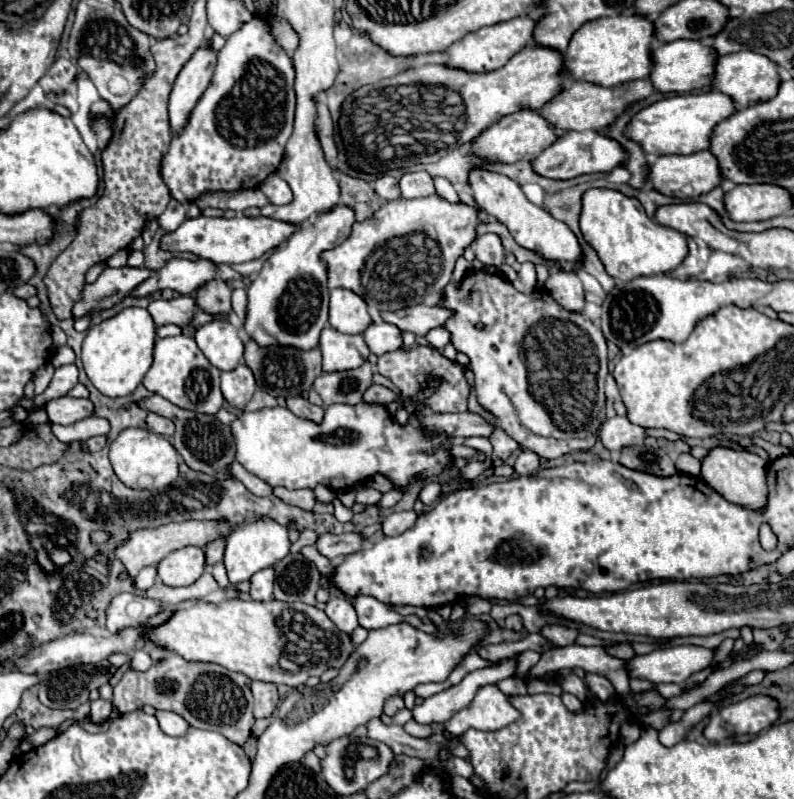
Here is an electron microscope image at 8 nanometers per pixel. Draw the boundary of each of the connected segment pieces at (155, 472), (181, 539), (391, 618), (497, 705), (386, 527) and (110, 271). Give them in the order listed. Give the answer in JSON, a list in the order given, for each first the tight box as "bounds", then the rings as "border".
[{"bounds":[109,427,177,489],"border":[[[141,427],[125,429],[109,445],[109,459],[117,477],[131,489],[163,489],[177,479],[177,451],[169,439]]]},{"bounds":[115,519,231,575],"border":[[[193,519],[183,521],[183,523],[159,525],[155,529],[137,529],[137,531],[131,531],[129,537],[121,545],[115,547],[115,555],[131,575],[137,575],[139,569],[143,569],[145,565],[157,565],[167,553],[171,553],[179,547],[195,545],[195,547],[203,549],[205,545],[209,545],[209,541],[227,539],[229,533],[231,533],[229,521],[193,521]]]},{"bounds":[355,597,437,633],"border":[[[357,597],[355,599],[355,611],[357,611],[359,625],[365,627],[367,631],[381,629],[381,627],[387,627],[391,623],[401,623],[401,621],[407,621],[413,627],[423,629],[427,633],[435,633],[437,631],[437,627],[433,623],[425,625],[417,615],[399,615],[399,613],[391,611],[389,607],[381,605],[381,601],[377,601],[375,597]]]},{"bounds":[447,685,521,737],"border":[[[485,685],[485,689],[477,691],[477,697],[469,707],[447,721],[447,729],[453,737],[465,733],[469,727],[495,731],[517,721],[517,717],[521,715],[513,709],[507,695],[503,695],[497,685]]]},{"bounds":[383,509,417,535],"border":[[[413,509],[391,513],[383,519],[383,533],[385,535],[399,535],[399,533],[407,531],[409,527],[413,527],[415,519],[417,519],[417,513]]]},{"bounds":[73,267,151,319],"border":[[[107,267],[95,283],[85,283],[85,289],[81,289],[81,301],[73,305],[73,319],[113,309],[149,275],[151,271],[145,267]]]}]

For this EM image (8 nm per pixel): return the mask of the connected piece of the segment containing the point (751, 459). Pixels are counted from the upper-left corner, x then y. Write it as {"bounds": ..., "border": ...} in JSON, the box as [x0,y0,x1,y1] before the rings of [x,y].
{"bounds":[701,447,769,511],"border":[[[715,447],[703,459],[701,477],[711,489],[715,489],[729,503],[741,505],[745,509],[761,511],[767,505],[767,465],[769,465],[767,459],[761,459],[761,457],[757,457],[745,449],[733,451],[733,449]]]}

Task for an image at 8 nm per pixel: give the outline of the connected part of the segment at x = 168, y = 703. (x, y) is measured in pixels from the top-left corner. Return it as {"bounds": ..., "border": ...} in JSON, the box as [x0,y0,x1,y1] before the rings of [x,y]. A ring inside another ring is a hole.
{"bounds":[113,653,255,747],"border":[[[169,653],[147,671],[125,671],[121,681],[115,685],[113,705],[119,713],[129,713],[143,705],[173,711],[191,727],[217,731],[241,747],[251,737],[251,727],[255,723],[249,685],[251,679],[243,673],[233,673],[213,663],[189,663],[183,657]]]}

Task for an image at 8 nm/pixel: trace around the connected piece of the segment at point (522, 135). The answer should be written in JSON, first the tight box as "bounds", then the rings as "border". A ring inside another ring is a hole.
{"bounds":[469,111,557,163],"border":[[[517,111],[511,113],[503,119],[499,119],[497,123],[493,123],[489,129],[485,129],[469,147],[469,151],[479,157],[485,159],[489,163],[515,163],[515,161],[529,161],[533,157],[537,157],[537,153],[541,153],[543,149],[547,149],[553,141],[557,139],[557,133],[553,133],[553,129],[549,129],[549,123],[537,113],[537,111]]]}

